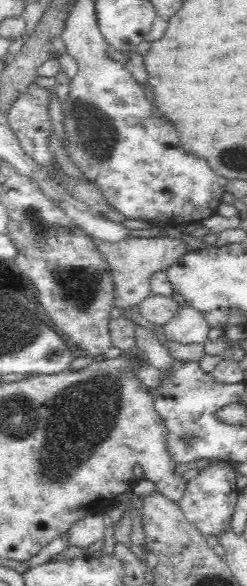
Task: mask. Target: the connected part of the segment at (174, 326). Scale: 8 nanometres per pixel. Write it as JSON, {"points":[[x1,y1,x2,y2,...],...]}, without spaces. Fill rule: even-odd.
{"points":[[181,296,173,300,178,304,177,310,165,324,162,324,165,340,175,340,183,344,205,342,211,325,199,310,187,305]]}

